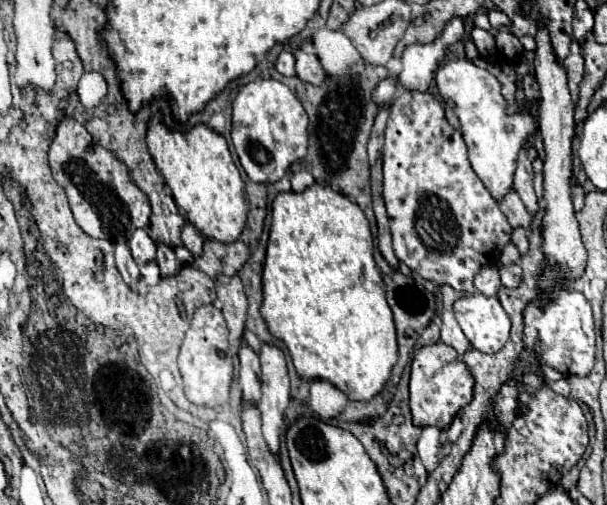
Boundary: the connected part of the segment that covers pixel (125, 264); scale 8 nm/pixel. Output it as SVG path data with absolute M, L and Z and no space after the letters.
M115 243L115 259L117 259L117 269L123 275L125 283L131 289L137 289L137 279L139 279L139 267L135 259L131 257L131 251L127 243Z

